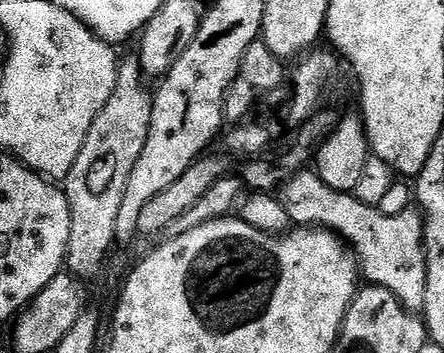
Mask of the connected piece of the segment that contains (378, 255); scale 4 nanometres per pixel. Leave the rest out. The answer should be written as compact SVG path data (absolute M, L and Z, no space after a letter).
M307 169L295 175L289 183L281 188L280 198L285 211L288 212L291 224L302 229L321 229L333 231L339 239L345 241L354 252L360 275L367 284L388 289L407 311L421 312L426 306L426 246L424 245L424 225L422 212L417 206L411 205L404 213L386 215L376 207L364 205L353 193L337 191L318 176L317 170Z

